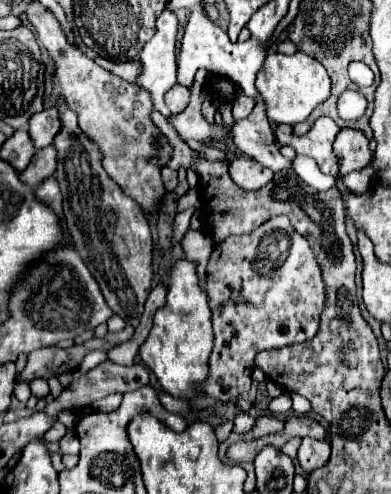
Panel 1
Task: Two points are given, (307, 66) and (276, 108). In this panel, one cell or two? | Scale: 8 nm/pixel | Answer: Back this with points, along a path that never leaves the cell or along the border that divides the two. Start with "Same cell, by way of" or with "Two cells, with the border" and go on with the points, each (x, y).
Same cell, by way of (296, 89)

